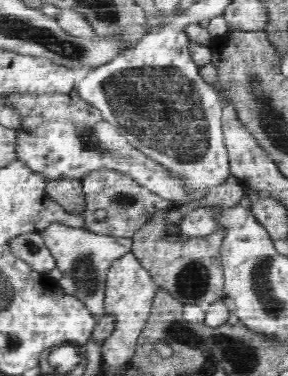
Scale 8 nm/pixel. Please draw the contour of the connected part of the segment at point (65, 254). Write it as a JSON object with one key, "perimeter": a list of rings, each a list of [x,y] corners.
{"perimeter":[[[57,222],[47,226],[43,231],[39,231],[39,234],[53,257],[56,257],[56,267],[62,271],[62,278],[58,284],[65,290],[65,293],[83,302],[96,320],[105,316],[106,275],[113,261],[132,252],[132,237],[99,235],[88,229],[69,227]]]}

